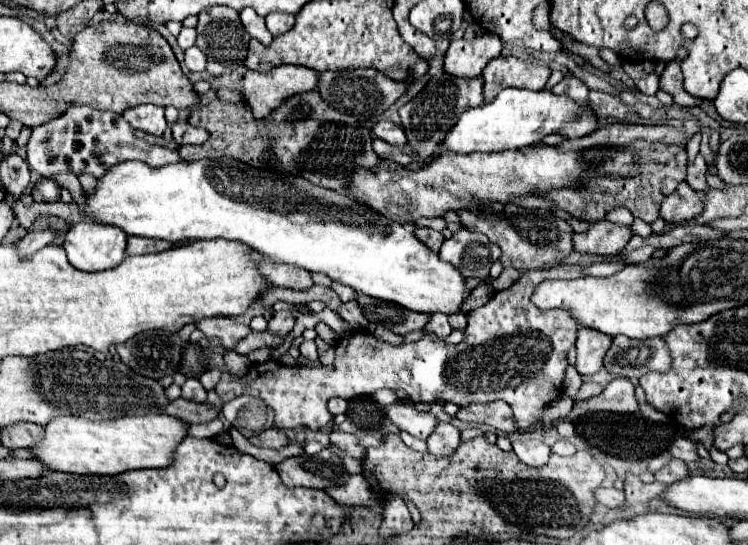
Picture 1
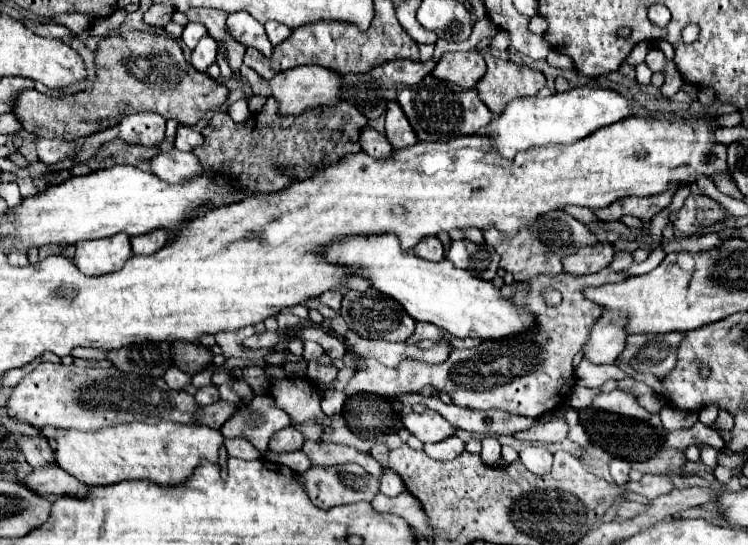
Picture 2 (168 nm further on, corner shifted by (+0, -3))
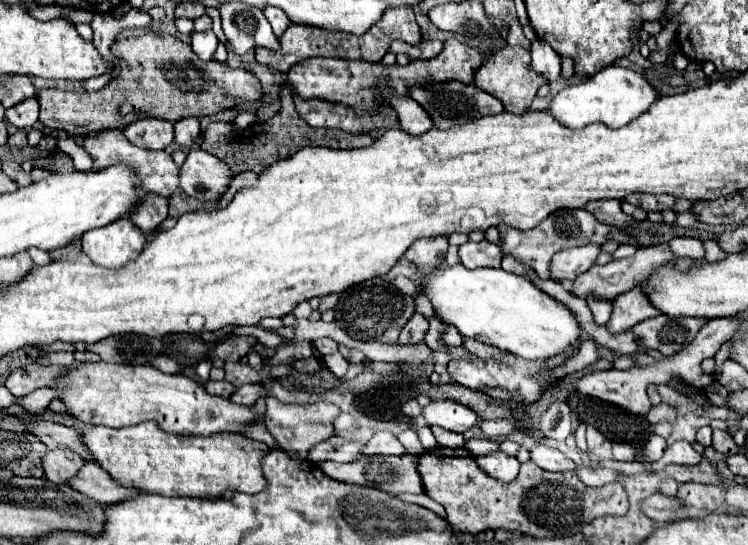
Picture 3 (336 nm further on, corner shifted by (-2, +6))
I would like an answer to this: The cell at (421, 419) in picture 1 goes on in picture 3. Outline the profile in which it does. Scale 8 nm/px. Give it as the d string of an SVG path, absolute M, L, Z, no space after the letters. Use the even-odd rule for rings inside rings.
M453 400L429 402L421 414L429 426L441 426L451 432L465 432L479 422L479 416L473 410Z

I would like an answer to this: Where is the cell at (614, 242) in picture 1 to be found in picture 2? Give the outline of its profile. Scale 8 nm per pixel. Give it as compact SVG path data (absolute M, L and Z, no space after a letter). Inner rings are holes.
M599 243L593 247L579 249L575 255L565 257L563 263L563 273L569 275L589 275L605 269L613 259L613 247Z

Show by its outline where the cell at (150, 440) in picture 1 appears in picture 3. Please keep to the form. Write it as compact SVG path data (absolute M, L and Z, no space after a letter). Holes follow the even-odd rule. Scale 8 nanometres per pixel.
M141 422L123 428L91 426L81 434L81 442L91 452L93 462L103 466L117 484L141 492L209 498L221 496L227 488L257 494L267 484L259 462L269 448L243 434L217 432L211 436L183 436L163 432L155 422Z

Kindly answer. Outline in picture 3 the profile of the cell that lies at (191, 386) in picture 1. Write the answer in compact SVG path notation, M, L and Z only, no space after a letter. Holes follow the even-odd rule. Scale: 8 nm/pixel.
M209 380L205 384L205 390L213 396L221 396L221 398L229 398L233 394L233 386L227 382L227 380L221 380L221 382L215 382L215 380Z

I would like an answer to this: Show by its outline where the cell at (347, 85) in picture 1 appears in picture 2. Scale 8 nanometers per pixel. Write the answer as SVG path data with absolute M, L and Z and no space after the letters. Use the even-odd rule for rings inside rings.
M481 17L475 25L475 31L471 35L469 41L463 41L463 43L453 43L453 41L445 41L445 39L439 39L437 45L435 45L435 53L433 57L427 61L427 63L421 63L421 61L407 61L407 59L393 59L393 61L387 61L385 65L379 65L375 69L371 69L369 73L363 73L363 75L345 75L343 77L343 101L349 101L351 105L355 105L369 121L373 119L379 119L385 109L387 109L387 103L391 99L395 99L395 87L399 83L403 85L417 85L425 75L429 75L433 71L433 67L437 65L437 61L441 59L441 55L445 51L469 51L469 49L475 49L477 41L487 37L487 35L495 35L497 29L495 25L487 19L487 17Z

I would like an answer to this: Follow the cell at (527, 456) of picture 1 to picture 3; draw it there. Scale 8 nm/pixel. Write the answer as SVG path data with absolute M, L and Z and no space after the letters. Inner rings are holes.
M537 442L531 450L531 460L543 468L543 470L551 470L551 472L561 472L561 470L567 470L567 468L573 468L573 462L563 454L559 452L557 448L551 448L543 442Z

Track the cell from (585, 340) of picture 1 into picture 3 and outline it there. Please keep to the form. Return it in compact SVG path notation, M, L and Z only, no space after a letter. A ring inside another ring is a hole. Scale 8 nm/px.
M633 288L613 300L613 312L607 322L607 330L611 334L621 334L655 314L659 314L659 310L651 308L647 296L639 288Z

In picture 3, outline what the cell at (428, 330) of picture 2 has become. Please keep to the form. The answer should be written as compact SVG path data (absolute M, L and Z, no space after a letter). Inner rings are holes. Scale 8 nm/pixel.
M415 312L415 316L411 316L411 320L401 330L399 344L419 344L423 342L427 330L429 330L429 320L423 314Z

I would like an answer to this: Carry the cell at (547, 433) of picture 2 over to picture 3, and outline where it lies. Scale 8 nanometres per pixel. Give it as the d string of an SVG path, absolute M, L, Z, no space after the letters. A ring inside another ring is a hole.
M485 420L485 422L479 422L479 426L481 426L481 430L483 430L483 434L487 436L487 438L501 438L501 436L509 436L509 434L513 434L517 428L511 424L511 422L507 422L507 420Z

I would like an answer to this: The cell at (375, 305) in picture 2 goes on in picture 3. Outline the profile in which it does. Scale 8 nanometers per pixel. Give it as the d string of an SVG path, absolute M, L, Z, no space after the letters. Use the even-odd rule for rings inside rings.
M373 278L357 286L351 286L339 296L339 302L335 306L335 316L339 322L343 322L341 326L351 338L385 344L397 342L401 328L409 322L413 312L415 312L415 298L399 292L393 284L381 278Z

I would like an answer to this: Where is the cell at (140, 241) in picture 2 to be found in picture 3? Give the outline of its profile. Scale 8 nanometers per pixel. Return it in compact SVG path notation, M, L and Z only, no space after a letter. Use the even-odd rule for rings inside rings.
M147 194L143 198L143 204L139 204L139 208L135 208L135 212L131 212L129 218L139 230L151 234L167 218L167 200L163 196Z

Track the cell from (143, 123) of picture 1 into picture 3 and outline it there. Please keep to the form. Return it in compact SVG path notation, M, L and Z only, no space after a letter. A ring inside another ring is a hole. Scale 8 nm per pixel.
M141 118L123 128L127 140L141 148L161 150L173 142L173 124L159 118Z

